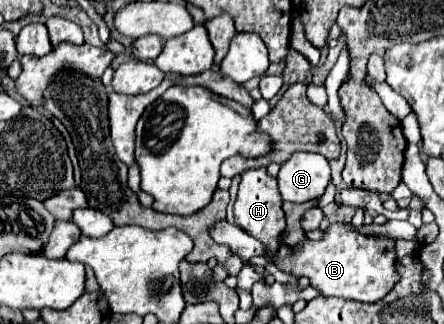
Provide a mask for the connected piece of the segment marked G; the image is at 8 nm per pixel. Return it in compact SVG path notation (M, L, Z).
M293 153L293 157L281 165L277 181L283 201L313 201L325 193L331 181L329 161L319 153Z

